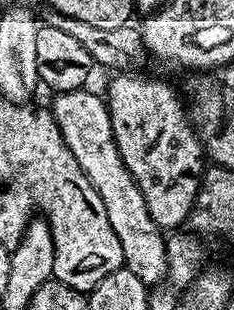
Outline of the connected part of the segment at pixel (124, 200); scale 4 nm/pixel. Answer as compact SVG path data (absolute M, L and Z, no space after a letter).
M83 88L74 93L56 93L53 96L53 101L50 102L52 114L62 131L62 139L66 139L66 147L70 147L74 159L78 159L78 165L82 167L86 178L93 184L94 191L98 191L102 204L106 207L110 226L113 227L114 233L118 235L118 241L121 243L122 255L124 256L123 268L134 271L134 275L138 275L138 279L142 279L144 285L159 286L168 275L168 247L165 234L156 226L154 219L150 219L146 199L142 197L138 183L134 183L130 171L124 166L122 155L114 143L107 100L101 94L99 97L96 93L88 92L87 88Z

